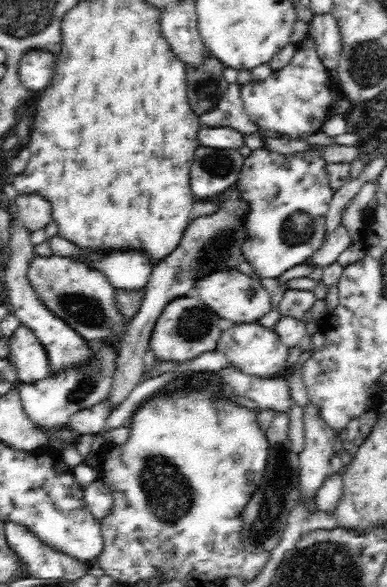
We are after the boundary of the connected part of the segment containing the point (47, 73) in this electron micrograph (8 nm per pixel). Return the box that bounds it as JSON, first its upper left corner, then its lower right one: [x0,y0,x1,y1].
[19,50,56,89]

